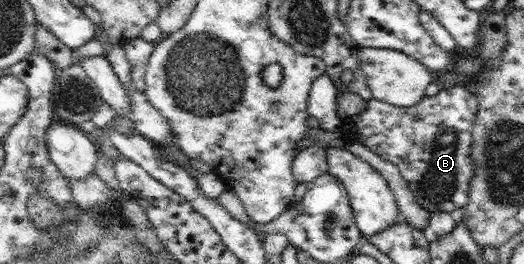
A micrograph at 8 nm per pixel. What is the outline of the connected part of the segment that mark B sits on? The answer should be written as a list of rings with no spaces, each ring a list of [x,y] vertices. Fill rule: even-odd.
[[[460,83],[447,90],[440,89],[434,96],[425,95],[422,101],[407,108],[370,98],[362,113],[350,117],[348,127],[352,125],[352,131],[356,133],[358,142],[399,169],[402,177],[408,182],[414,199],[426,211],[450,213],[458,207],[464,207],[469,200],[469,183],[475,172],[475,165],[471,159],[471,147],[474,145],[472,133],[477,113],[477,97],[465,84]]]

